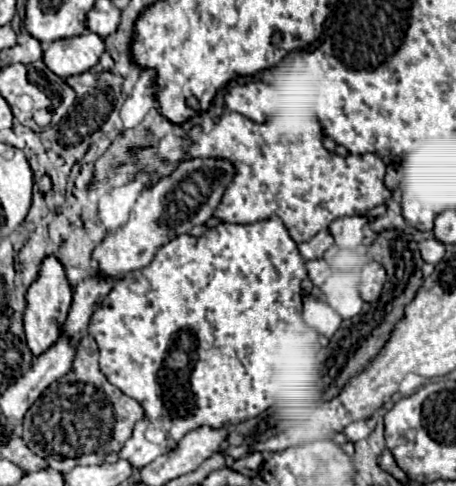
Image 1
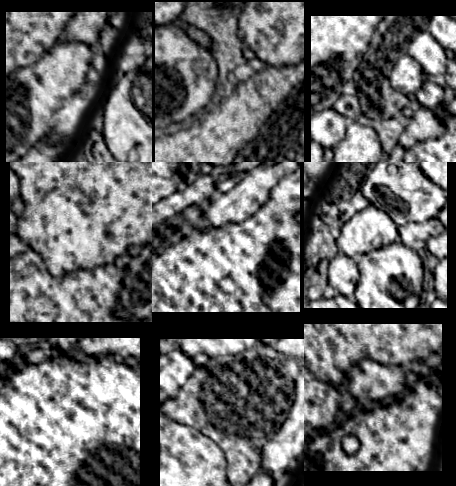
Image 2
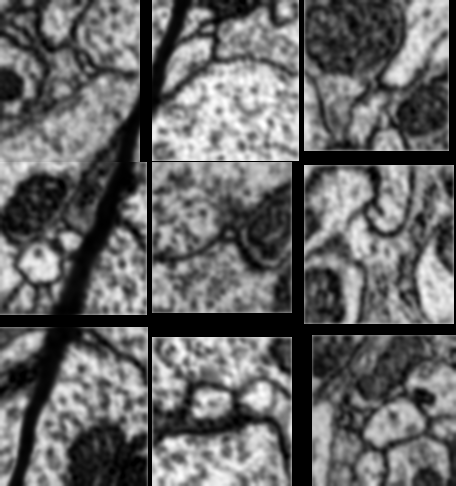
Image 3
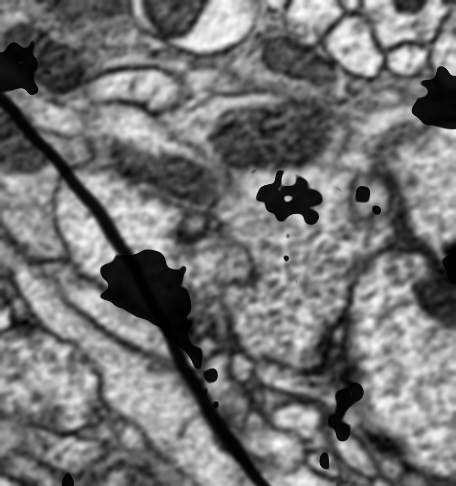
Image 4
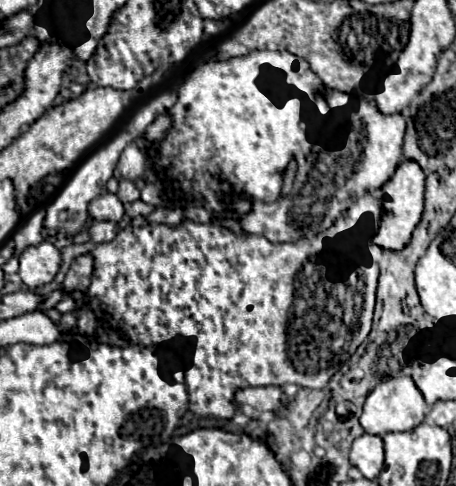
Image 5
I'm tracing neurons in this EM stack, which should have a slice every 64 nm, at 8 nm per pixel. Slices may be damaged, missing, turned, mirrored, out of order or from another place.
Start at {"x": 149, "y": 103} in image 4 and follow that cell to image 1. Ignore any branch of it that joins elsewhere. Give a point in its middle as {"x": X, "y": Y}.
{"x": 48, "y": 298}

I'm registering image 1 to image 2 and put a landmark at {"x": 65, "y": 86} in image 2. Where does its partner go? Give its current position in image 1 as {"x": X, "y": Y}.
{"x": 109, "y": 247}

